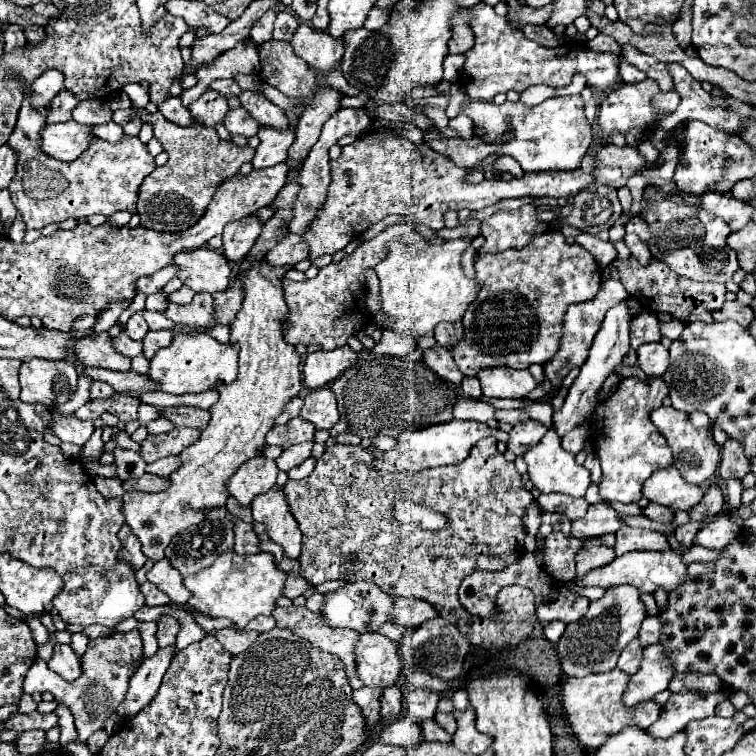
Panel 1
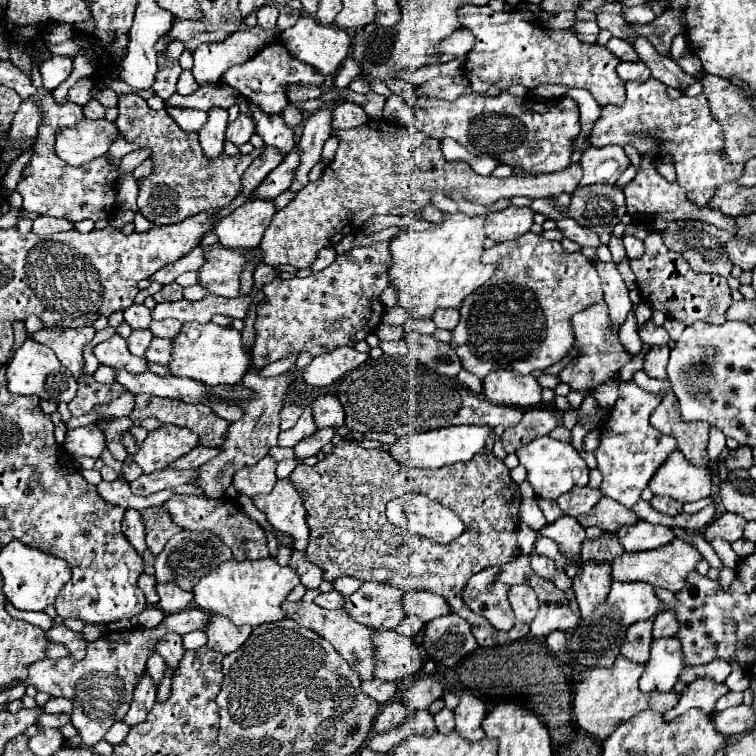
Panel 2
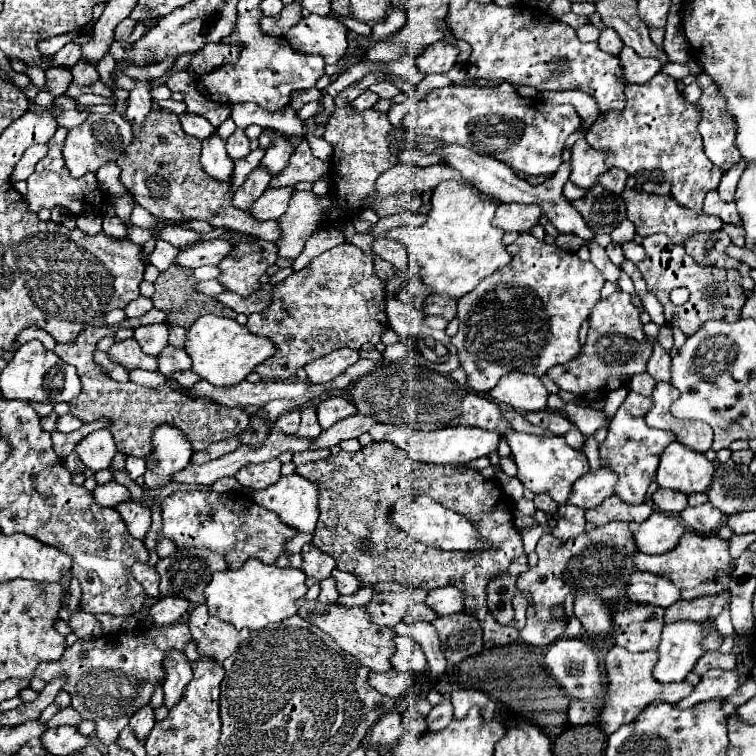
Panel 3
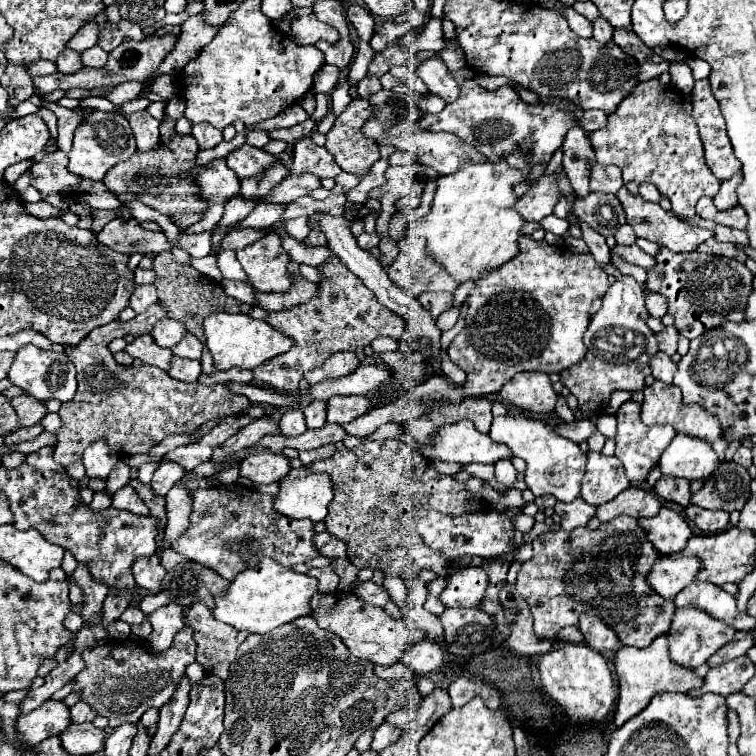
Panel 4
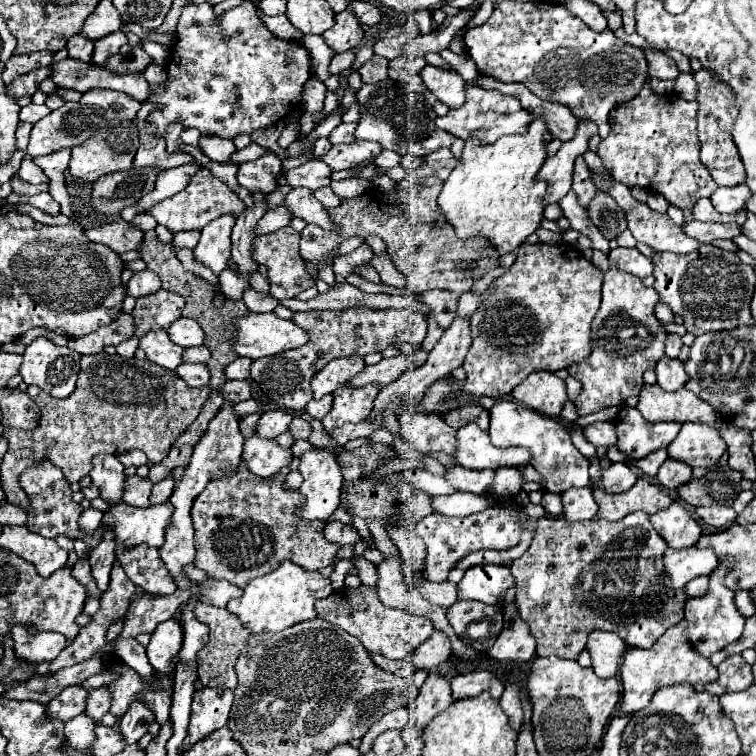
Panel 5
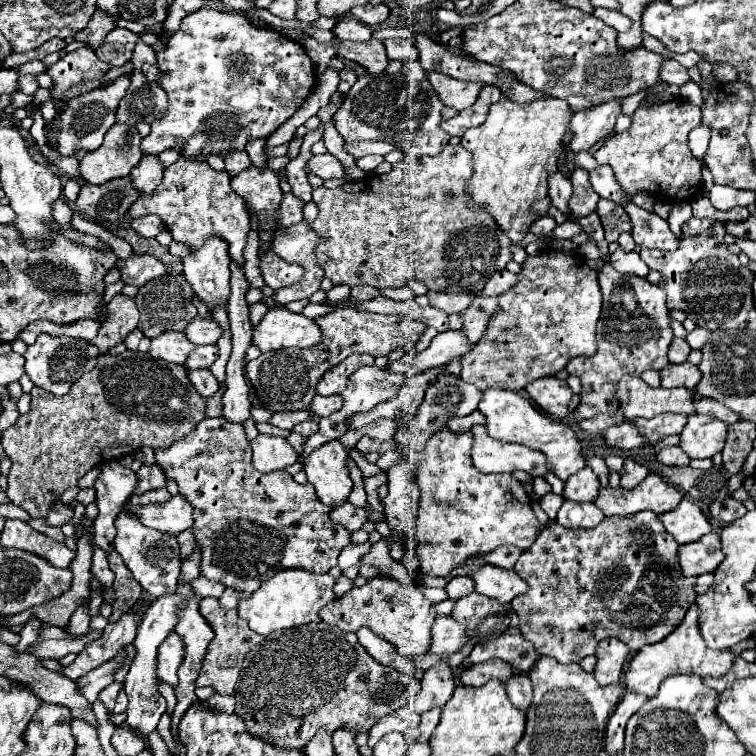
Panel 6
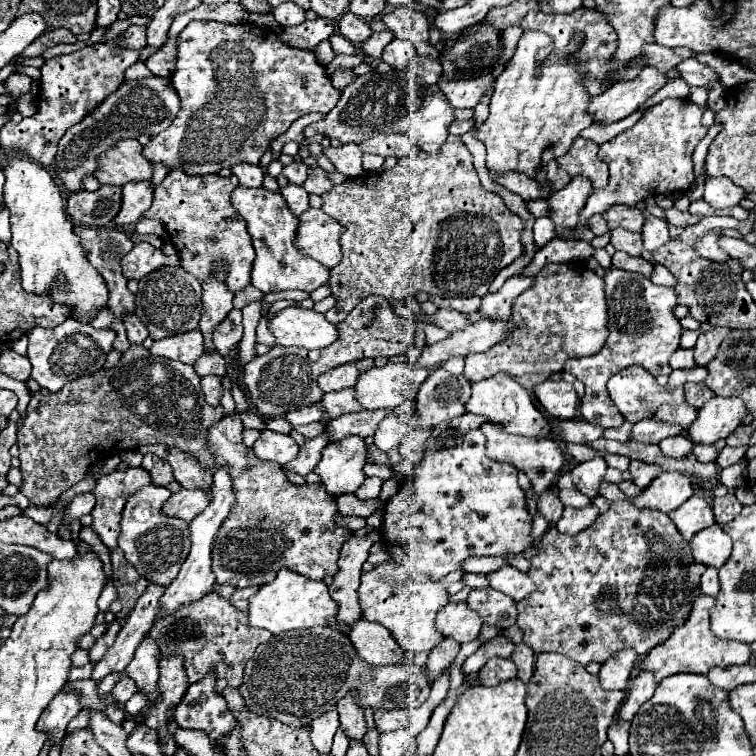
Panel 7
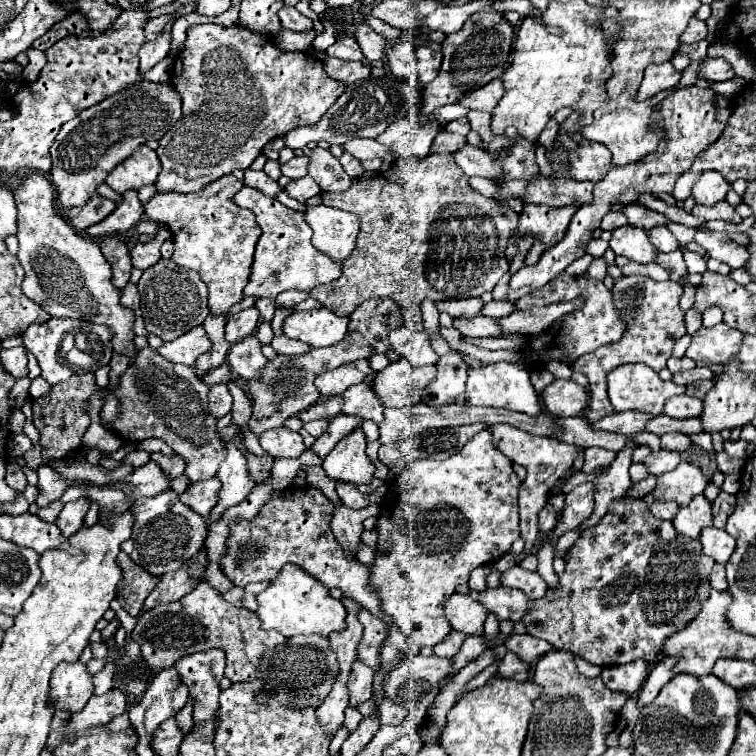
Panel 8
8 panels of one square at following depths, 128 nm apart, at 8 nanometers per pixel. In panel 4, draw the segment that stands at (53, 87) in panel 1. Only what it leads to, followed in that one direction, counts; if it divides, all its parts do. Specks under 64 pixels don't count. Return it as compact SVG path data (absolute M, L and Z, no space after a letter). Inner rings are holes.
M88 22L88 24L84 24L84 26L76 32L76 36L68 42L68 48L78 50L78 52L84 52L84 50L92 48L92 46L98 42L98 38L100 38L102 28L106 28L106 22L104 22L104 24L98 24L98 22Z

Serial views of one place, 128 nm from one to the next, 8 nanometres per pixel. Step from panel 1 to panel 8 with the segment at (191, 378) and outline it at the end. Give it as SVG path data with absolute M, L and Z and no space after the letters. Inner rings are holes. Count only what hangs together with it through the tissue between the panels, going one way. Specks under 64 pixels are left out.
M328 308L290 314L284 320L284 336L312 344L312 348L338 344L346 334L348 318L336 316Z

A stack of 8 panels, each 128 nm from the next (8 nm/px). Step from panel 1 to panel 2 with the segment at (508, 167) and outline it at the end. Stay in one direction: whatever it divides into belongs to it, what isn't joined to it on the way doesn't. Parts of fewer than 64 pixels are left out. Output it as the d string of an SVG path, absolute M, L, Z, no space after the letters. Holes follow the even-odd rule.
M470 156L468 164L478 174L490 174L498 166L498 160L492 160L490 156Z

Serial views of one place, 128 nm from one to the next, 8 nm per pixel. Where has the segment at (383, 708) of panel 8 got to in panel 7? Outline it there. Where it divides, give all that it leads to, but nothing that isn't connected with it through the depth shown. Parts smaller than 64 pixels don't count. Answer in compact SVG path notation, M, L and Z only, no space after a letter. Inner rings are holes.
M400 708L400 710L376 710L374 712L374 720L380 732L390 732L390 730L398 730L402 726L408 724L410 718L410 710L408 708Z

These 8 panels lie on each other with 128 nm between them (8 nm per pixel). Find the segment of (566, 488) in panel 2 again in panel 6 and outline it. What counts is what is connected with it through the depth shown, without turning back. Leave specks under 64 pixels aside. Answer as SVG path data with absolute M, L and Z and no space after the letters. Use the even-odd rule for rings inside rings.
M490 386L482 392L478 410L486 416L486 428L492 438L502 440L502 442L518 442L528 448L544 452L548 458L550 470L558 478L566 480L572 472L578 472L580 468L584 468L586 462L582 458L582 448L580 448L576 434L566 424L556 424L556 420L552 420L546 414L542 414L540 410L536 410L532 406L532 402L526 396L522 396L520 392Z

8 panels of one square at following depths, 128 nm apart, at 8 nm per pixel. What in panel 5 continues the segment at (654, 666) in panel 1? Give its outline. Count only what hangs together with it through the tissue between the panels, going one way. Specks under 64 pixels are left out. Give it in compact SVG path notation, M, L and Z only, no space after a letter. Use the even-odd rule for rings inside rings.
M726 558L720 562L720 566L710 574L710 588L708 594L702 598L690 598L686 600L686 620L688 620L688 640L692 640L692 646L702 656L712 656L714 652L726 648L728 644L736 642L742 636L746 616L736 608L734 604L734 590L724 586L724 578L732 572L734 558Z

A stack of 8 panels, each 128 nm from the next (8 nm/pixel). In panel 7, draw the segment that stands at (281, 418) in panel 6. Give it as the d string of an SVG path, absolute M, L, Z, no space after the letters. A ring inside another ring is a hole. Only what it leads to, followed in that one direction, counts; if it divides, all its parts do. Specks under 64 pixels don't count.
M314 404L314 406L306 406L306 408L300 408L300 410L294 410L294 412L286 414L286 418L288 418L288 422L290 422L292 426L318 422L318 420L322 420L322 416L324 416L324 410L322 410L318 404Z

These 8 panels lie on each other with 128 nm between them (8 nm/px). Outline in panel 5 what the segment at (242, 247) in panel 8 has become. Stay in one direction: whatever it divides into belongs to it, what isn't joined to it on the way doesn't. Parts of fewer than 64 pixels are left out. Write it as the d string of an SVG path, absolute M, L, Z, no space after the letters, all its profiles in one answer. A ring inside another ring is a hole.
M200 168L188 182L188 186L158 202L156 206L152 206L150 210L146 210L150 216L154 216L158 220L158 224L164 224L166 228L170 228L172 232L180 232L180 230L202 230L206 224L210 224L212 220L232 214L232 216L240 216L244 212L244 202L236 196L236 192L232 192L224 182L220 182L210 170Z

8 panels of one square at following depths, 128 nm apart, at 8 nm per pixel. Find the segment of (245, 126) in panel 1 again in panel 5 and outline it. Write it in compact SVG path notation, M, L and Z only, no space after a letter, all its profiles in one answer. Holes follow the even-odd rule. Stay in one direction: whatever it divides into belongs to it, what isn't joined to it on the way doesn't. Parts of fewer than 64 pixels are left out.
M266 154L258 160L240 164L238 184L250 192L262 192L264 196L278 188L278 174L282 170L282 162L274 154Z

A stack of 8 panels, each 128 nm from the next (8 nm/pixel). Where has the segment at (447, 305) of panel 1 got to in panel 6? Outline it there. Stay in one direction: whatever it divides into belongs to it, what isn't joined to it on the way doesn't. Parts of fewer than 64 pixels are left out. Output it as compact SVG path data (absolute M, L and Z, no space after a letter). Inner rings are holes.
M544 92L538 100L532 100L528 104L518 104L504 94L496 104L490 106L488 118L482 126L470 128L462 136L460 144L474 154L474 174L468 186L468 192L472 194L472 202L486 204L488 212L492 212L494 220L504 228L504 232L508 232L508 238L514 244L526 236L530 224L536 218L544 216L550 206L546 178L548 178L548 172L554 172L558 168L558 158L564 150L564 134L570 130L572 114L574 110L566 100L544 94Z

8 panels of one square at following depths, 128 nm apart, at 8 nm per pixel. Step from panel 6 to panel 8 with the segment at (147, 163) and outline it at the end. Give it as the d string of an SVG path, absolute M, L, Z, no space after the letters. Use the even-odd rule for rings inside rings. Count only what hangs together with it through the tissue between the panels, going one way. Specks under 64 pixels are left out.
M124 192L124 200L116 206L116 210L108 218L104 218L102 222L86 228L84 234L92 240L98 240L104 236L126 232L142 218L142 214L144 214L144 208L138 202L136 192Z

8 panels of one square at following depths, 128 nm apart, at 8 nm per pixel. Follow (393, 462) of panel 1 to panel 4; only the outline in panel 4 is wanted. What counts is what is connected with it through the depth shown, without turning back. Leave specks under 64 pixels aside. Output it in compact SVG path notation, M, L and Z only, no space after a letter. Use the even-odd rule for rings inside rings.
M460 420L456 424L446 424L440 428L440 436L436 436L436 444L416 444L412 440L412 436L408 436L408 432L402 438L406 444L410 444L412 448L420 450L424 458L428 460L446 460L446 462L456 462L456 464L472 464L472 462L480 462L480 464L494 464L502 458L512 458L512 452L508 450L508 446L504 444L496 444L488 434L482 434L476 430L476 426L470 420Z

